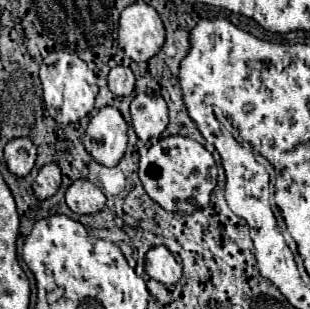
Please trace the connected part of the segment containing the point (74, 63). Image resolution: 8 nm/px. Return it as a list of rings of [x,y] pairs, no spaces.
[[[51,52],[39,72],[41,84],[43,84],[43,102],[49,112],[49,116],[59,122],[59,124],[71,124],[81,120],[93,110],[93,102],[97,96],[97,84],[95,84],[95,74],[87,68],[87,64],[77,56],[69,52]]]

